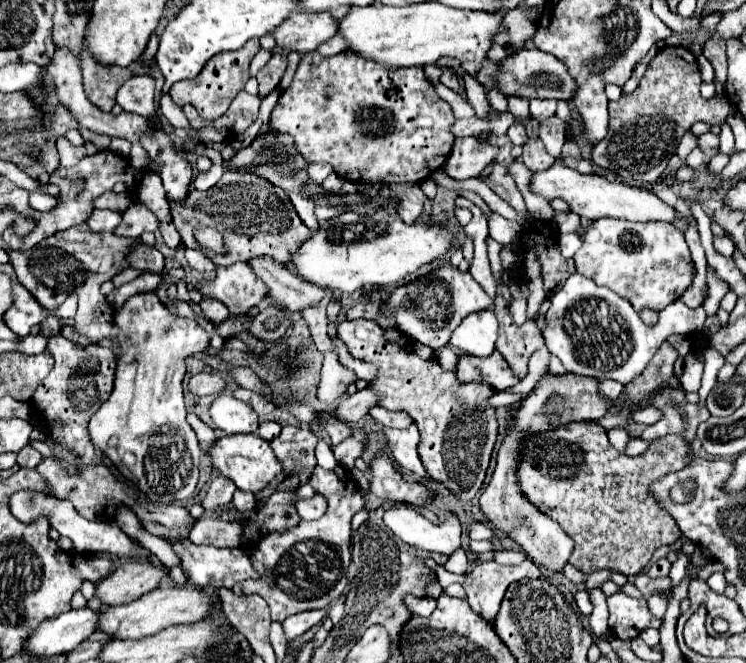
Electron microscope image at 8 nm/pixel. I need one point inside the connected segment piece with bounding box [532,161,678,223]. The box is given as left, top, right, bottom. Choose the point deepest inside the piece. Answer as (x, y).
(591, 195)

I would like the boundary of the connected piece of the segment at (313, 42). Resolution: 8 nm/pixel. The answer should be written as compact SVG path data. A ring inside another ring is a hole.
M292 13L272 35L278 47L298 53L316 51L338 33L338 21L330 13Z

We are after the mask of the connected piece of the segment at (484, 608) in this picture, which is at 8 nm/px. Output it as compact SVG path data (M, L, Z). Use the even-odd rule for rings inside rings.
M482 561L470 573L466 573L466 575L450 575L450 577L448 575L450 573L444 567L438 567L438 581L440 581L440 585L448 587L450 583L460 583L466 589L466 593L468 593L468 603L474 609L474 613L478 613L488 623L494 623L496 613L500 609L500 603L504 599L504 593L506 593L508 585L512 581L518 581L518 579L524 579L524 577L542 577L538 565L532 563L532 561L524 561L522 565L512 565L512 567L498 565L496 561Z

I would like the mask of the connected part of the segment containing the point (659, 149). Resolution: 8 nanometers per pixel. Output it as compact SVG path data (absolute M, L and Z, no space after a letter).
M664 45L658 55L650 61L638 89L632 93L622 93L622 97L614 103L608 103L610 109L610 133L606 141L598 143L592 149L592 165L612 171L624 183L642 185L644 177L656 173L666 167L668 159L676 153L676 147L682 135L698 121L716 125L724 123L730 111L730 103L724 97L704 99L700 95L700 69L696 63L696 55L680 45Z

